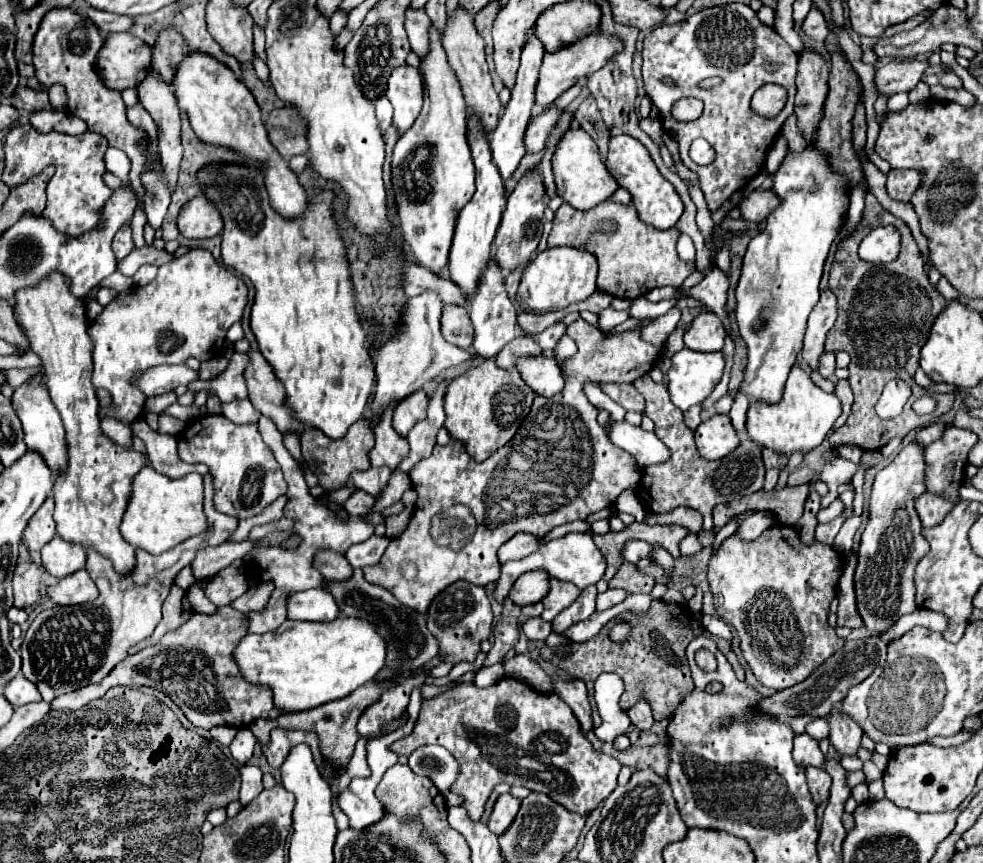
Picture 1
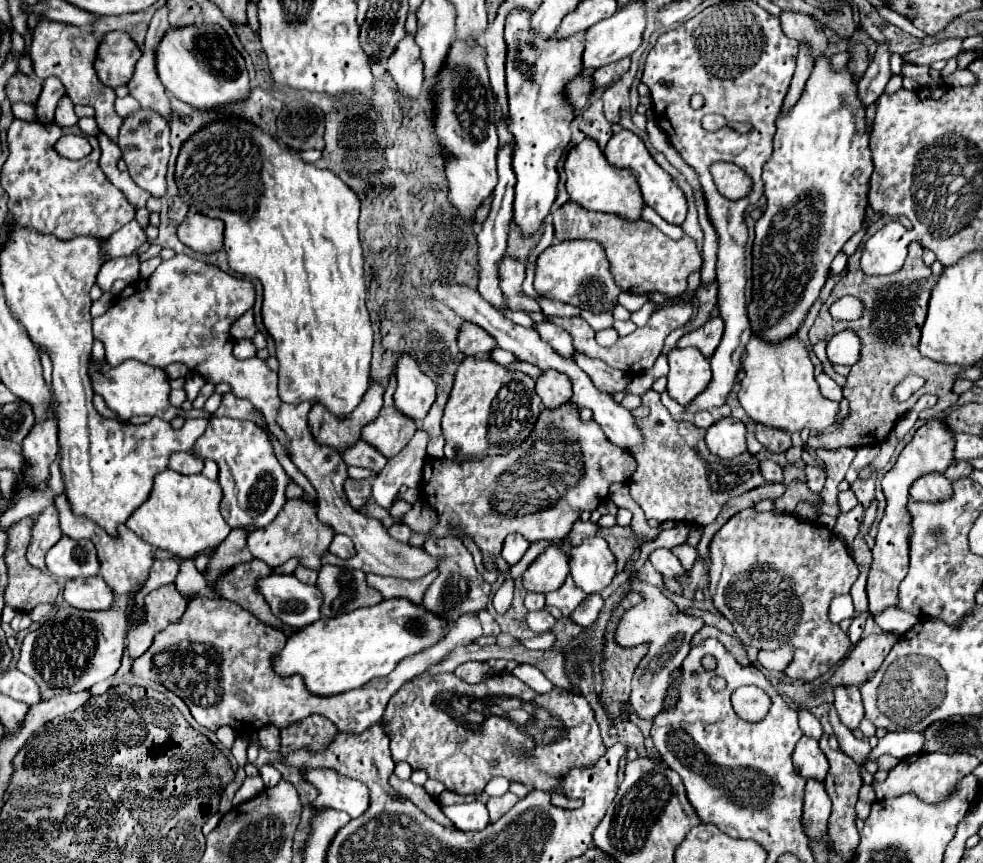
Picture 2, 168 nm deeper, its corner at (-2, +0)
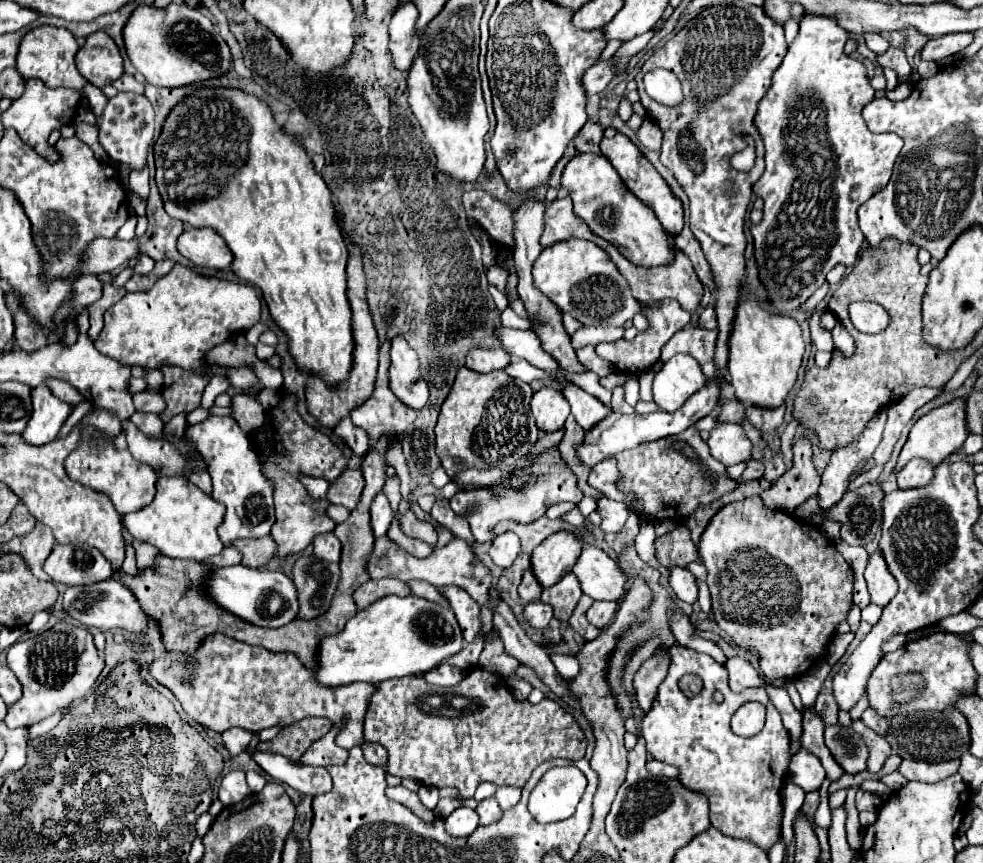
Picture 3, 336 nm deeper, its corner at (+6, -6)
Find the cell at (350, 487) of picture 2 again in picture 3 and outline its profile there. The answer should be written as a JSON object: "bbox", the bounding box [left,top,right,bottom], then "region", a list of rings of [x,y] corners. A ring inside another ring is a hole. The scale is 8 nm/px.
{"bbox":[328,470,364,510],"region":[[[344,470],[330,486],[328,490],[328,500],[332,504],[346,506],[348,510],[356,508],[360,494],[364,488],[364,478],[360,470]]]}

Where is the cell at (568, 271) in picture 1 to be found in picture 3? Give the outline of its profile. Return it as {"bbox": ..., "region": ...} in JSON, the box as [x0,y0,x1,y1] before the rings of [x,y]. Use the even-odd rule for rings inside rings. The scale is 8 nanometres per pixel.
{"bbox":[532,238,642,326],"region":[[[570,238],[566,242],[556,242],[554,246],[544,248],[534,262],[532,276],[534,276],[534,286],[546,298],[550,298],[560,308],[560,312],[570,312],[584,326],[622,326],[626,320],[632,320],[634,314],[642,312],[642,306],[634,300],[628,282],[620,276],[620,272],[616,272],[616,266],[612,264],[610,256],[588,240]]]}

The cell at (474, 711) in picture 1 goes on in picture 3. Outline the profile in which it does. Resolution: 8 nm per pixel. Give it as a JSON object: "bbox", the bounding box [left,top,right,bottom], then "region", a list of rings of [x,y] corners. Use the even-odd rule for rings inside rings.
{"bbox":[364,668,588,798],"region":[[[472,668],[466,678],[452,686],[432,686],[422,676],[404,676],[378,684],[378,692],[364,720],[364,742],[382,744],[388,750],[386,772],[400,778],[414,778],[424,786],[458,788],[458,798],[474,796],[480,782],[524,788],[532,770],[550,758],[584,758],[588,738],[578,720],[558,702],[544,698],[540,704],[520,702],[512,696],[506,680],[482,668]]]}

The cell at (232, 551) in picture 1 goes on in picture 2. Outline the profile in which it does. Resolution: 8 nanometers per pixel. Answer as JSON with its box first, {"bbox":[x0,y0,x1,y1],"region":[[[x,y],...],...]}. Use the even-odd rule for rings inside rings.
{"bbox":[248,498,334,570],"region":[[[296,498],[296,500],[288,500],[284,504],[280,514],[268,528],[254,530],[248,536],[248,548],[256,558],[264,560],[270,568],[278,568],[286,560],[298,556],[302,560],[302,566],[320,570],[320,566],[322,566],[320,556],[324,552],[328,552],[328,544],[332,542],[332,538],[334,538],[334,530],[332,530],[332,526],[328,526],[316,518],[316,506],[306,502],[304,498]]]}

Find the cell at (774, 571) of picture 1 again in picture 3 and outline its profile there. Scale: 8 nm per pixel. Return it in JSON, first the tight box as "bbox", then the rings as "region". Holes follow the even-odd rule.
{"bbox":[698,496,854,680],"region":[[[752,496],[748,500],[742,500],[742,502],[736,502],[736,504],[728,504],[724,506],[714,518],[712,518],[712,524],[708,524],[708,528],[704,530],[702,534],[702,540],[700,540],[700,546],[698,546],[698,554],[708,570],[708,588],[710,588],[710,594],[712,594],[712,614],[714,614],[714,622],[728,634],[732,636],[732,640],[744,648],[744,650],[756,650],[758,656],[762,656],[762,674],[768,678],[768,680],[776,680],[776,678],[794,678],[794,676],[802,676],[812,664],[816,664],[828,650],[828,644],[830,640],[834,638],[836,630],[838,630],[838,624],[840,622],[846,622],[848,618],[848,612],[852,608],[852,586],[854,586],[854,572],[852,568],[848,566],[848,562],[842,558],[842,554],[836,550],[834,542],[828,540],[822,530],[818,526],[812,526],[812,524],[804,524],[796,518],[792,518],[790,514],[784,514],[780,510],[770,510],[762,504],[762,498],[758,496]]]}

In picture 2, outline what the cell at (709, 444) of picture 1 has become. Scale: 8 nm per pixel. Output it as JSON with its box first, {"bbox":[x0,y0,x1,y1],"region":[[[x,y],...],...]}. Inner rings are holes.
{"bbox":[706,418,746,458],"region":[[[720,418],[706,432],[710,452],[720,458],[734,458],[746,452],[746,424],[738,418]]]}

